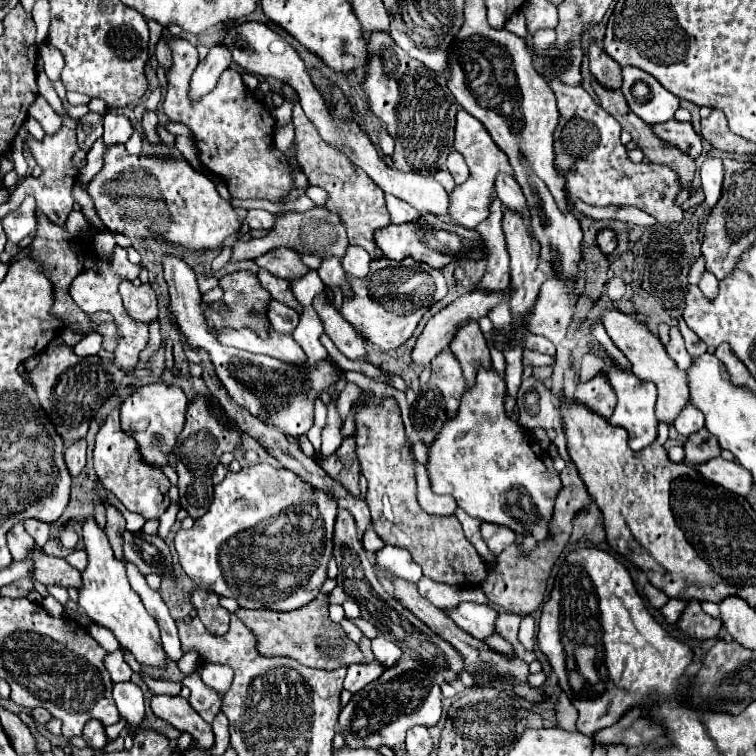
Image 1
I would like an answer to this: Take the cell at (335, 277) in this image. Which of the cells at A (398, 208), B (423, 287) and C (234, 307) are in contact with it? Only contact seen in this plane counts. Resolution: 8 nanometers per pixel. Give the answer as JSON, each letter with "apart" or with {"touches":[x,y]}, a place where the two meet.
{"A":"apart","B":{"touches":[351,287]},"C":"apart"}

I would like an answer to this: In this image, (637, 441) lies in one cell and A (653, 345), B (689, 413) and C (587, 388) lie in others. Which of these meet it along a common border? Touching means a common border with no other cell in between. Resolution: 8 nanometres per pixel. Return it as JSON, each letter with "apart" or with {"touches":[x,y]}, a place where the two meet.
{"A":{"touches":[656,390]},"B":"apart","C":{"touches":[614,392]}}

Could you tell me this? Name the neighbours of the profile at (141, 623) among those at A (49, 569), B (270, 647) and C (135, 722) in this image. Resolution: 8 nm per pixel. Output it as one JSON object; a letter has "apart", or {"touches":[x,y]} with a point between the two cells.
{"A":{"touches":[82,581]},"B":"apart","C":"apart"}

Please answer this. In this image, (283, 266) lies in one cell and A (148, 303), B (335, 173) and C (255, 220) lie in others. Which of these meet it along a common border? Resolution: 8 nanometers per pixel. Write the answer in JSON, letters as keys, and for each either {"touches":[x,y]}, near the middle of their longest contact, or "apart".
{"A":"apart","B":"apart","C":"apart"}

